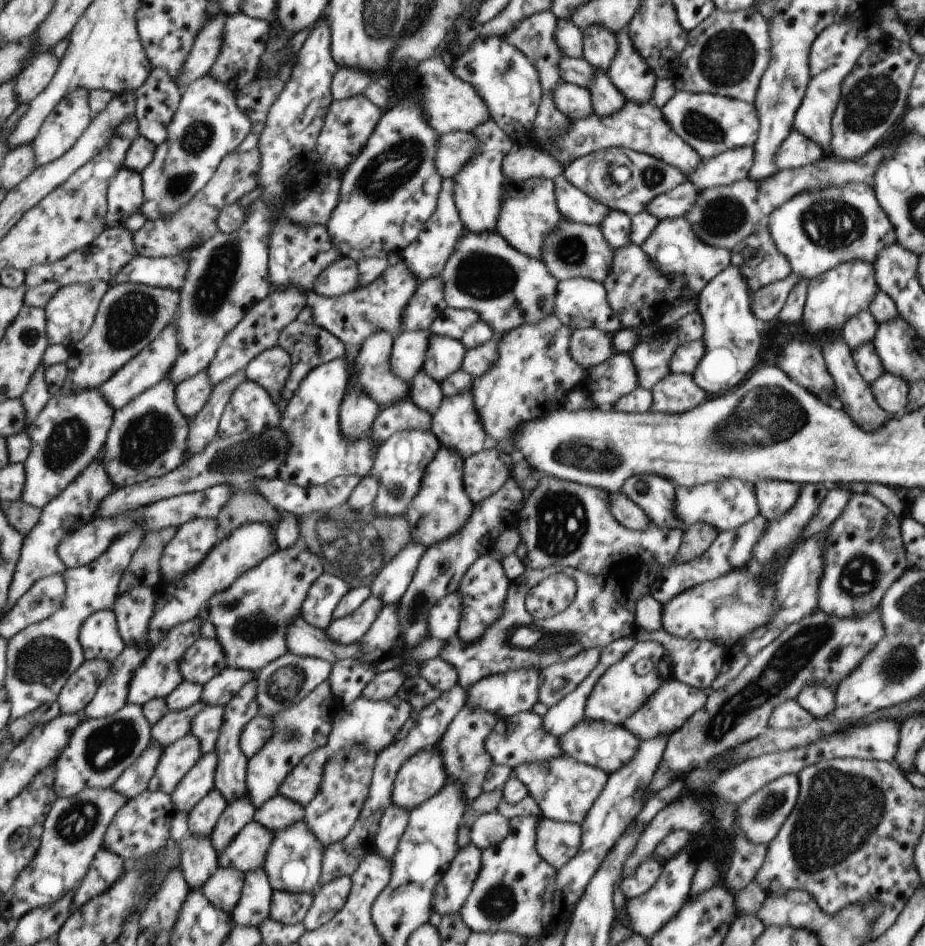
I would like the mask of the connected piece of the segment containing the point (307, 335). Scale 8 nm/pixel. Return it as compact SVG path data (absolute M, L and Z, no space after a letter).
M308 305L302 309L302 312L300 312L294 322L291 322L290 326L282 330L278 344L288 352L292 361L290 376L287 378L281 394L283 396L283 406L292 398L302 379L305 379L313 368L346 354L345 345L340 339L313 323L313 312Z

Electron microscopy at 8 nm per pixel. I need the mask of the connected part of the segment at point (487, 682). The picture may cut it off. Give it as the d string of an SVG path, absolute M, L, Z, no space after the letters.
M533 668L512 669L507 673L498 673L479 680L467 692L466 705L478 707L483 711L495 714L497 718L514 716L522 711L532 711L539 702L540 673Z

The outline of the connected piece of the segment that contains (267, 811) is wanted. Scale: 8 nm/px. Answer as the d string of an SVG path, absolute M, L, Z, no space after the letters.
M278 794L256 809L253 819L271 831L277 831L302 821L304 817L305 807Z

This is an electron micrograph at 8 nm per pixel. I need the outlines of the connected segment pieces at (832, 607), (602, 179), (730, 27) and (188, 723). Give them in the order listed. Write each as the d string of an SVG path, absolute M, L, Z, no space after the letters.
M854 494L852 498L850 498L850 502L848 502L848 506L844 508L844 512L839 514L839 517L836 518L834 522L832 522L830 528L828 528L829 533L827 539L825 540L825 565L823 568L823 575L821 576L819 582L818 589L818 608L820 611L825 612L827 615L831 617L838 617L839 619L850 619L851 617L861 617L870 614L870 611L875 607L879 606L879 602L882 600L884 593L900 578L904 571L908 568L907 563L907 552L904 548L903 538L901 537L901 528L900 522L898 522L898 518L880 502L880 500L876 500L876 498L872 498L872 496L864 496L864 494Z
M620 147L578 157L565 167L563 175L585 195L630 217L644 211L656 195L668 192L686 180L680 170L655 156Z
M756 8L736 12L714 9L708 18L688 32L686 48L681 52L679 64L671 75L672 82L678 91L722 95L753 104L760 79L771 59L770 41L767 20Z
M195 702L181 711L168 711L156 724L151 725L150 743L171 745L191 732L194 717L206 706L204 702Z

